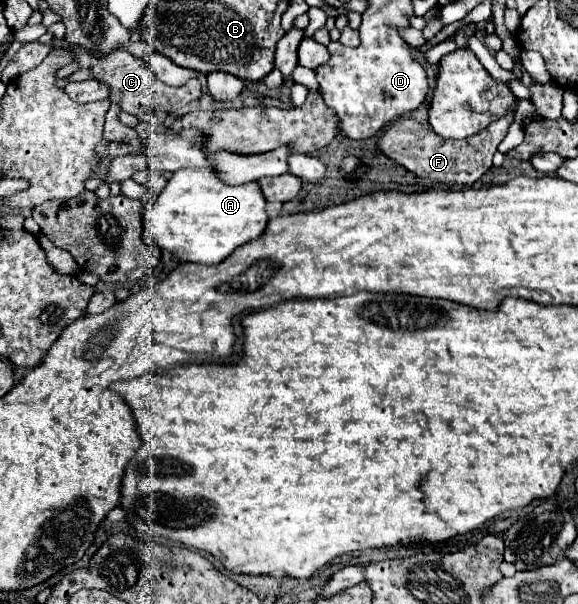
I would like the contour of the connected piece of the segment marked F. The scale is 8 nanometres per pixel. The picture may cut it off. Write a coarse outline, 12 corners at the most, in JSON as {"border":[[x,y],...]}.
{"border":[[513,111],[467,139],[395,119],[377,149],[431,185],[469,187],[491,169]]}

